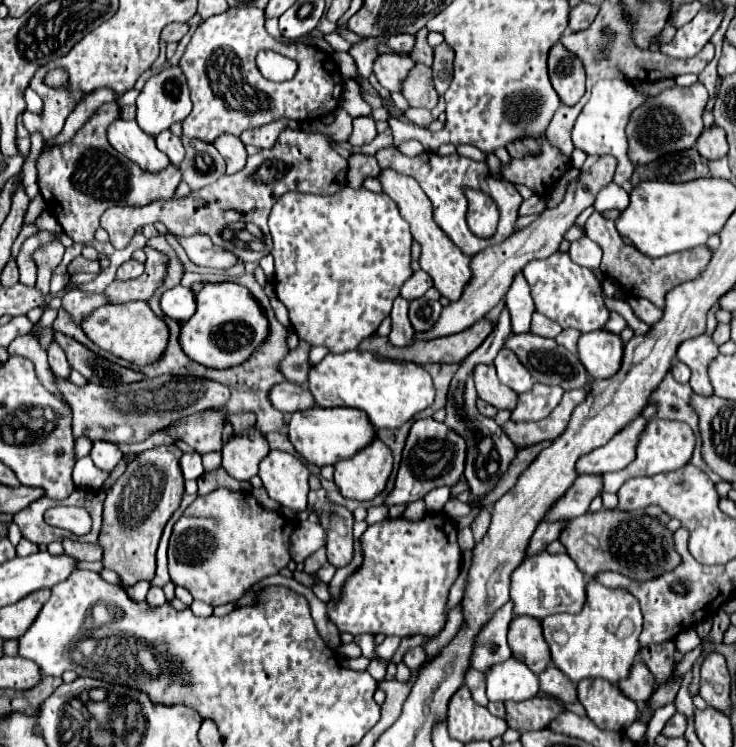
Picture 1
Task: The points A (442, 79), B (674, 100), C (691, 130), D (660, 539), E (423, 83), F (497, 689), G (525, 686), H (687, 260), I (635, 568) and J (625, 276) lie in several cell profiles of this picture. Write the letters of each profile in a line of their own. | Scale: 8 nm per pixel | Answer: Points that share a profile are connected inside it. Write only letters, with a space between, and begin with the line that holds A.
A
B C
D I
E
F G
H J

